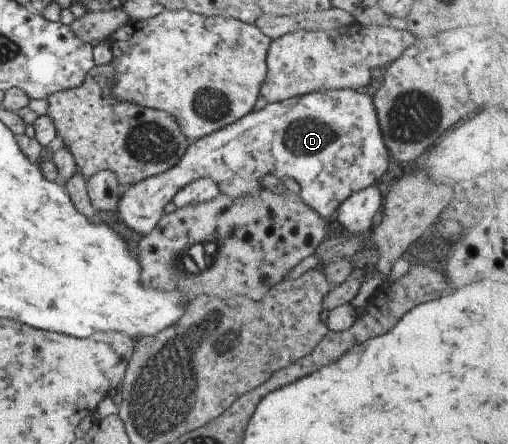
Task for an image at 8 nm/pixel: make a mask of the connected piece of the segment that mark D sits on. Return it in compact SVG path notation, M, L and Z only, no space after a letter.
M332 89L329 91L318 91L313 93L308 93L302 96L293 97L292 99L286 99L277 103L266 103L266 105L260 109L251 111L248 110L247 113L242 116L241 119L235 120L233 123L223 126L220 130L211 132L198 140L189 142L184 154L180 157L180 160L174 166L166 169L166 172L161 172L160 174L146 177L139 183L131 184L125 191L120 195L120 200L117 202L117 207L115 208L115 215L117 220L120 220L124 226L138 232L143 237L147 235L153 228L158 224L160 217L163 215L162 208L172 200L174 194L185 187L187 184L193 183L195 180L201 178L209 178L214 181L214 184L218 187L218 190L223 195L226 195L231 200L238 200L241 197L246 197L254 195L257 190L261 190L260 178L262 176L268 176L268 174L273 174L276 178L292 178L299 184L300 188L300 199L305 205L308 205L317 215L324 220L328 220L334 217L337 210L337 206L346 200L353 192L358 192L368 188L369 186L376 185L380 176L386 172L388 168L388 158L389 152L387 151L386 145L384 144L382 133L380 132L378 126L378 119L373 107L372 99L360 91L356 92L354 89Z

